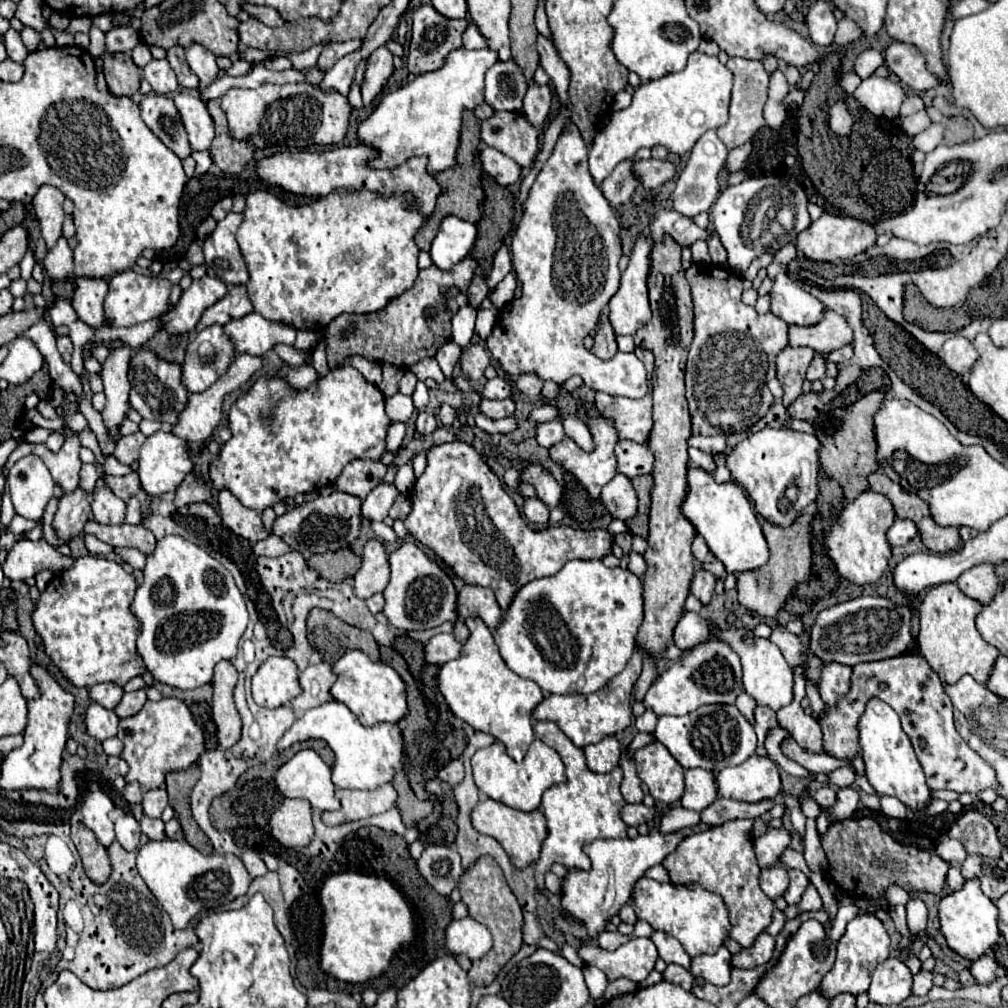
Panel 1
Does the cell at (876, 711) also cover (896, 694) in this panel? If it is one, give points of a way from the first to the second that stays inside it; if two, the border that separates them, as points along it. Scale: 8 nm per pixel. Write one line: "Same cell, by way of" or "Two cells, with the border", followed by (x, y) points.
Two cells, with the border (861, 756), (859, 720), (865, 713), (867, 702), (873, 698), (878, 698), (891, 706), (899, 715), (903, 732), (909, 737), (925, 775)

